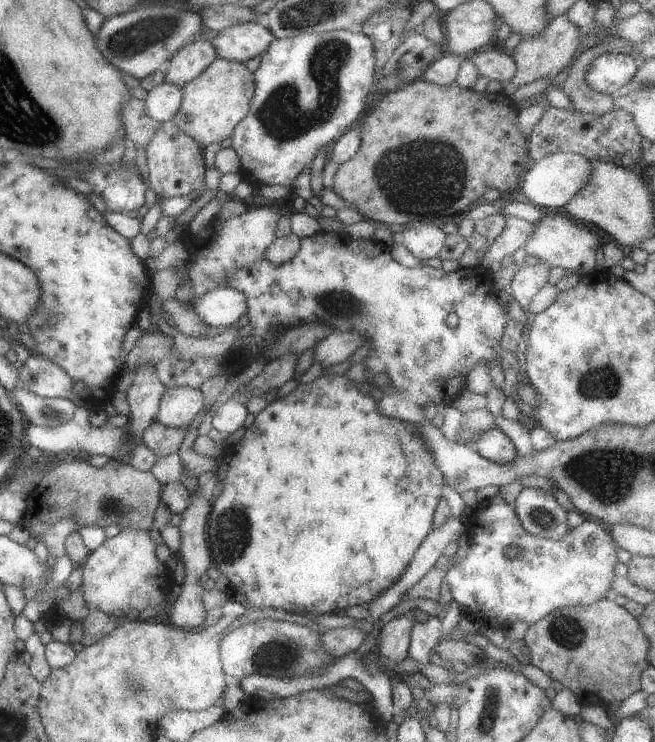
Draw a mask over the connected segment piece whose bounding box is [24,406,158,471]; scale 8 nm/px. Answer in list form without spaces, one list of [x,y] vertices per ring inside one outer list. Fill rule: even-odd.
[[[77,406],[73,416],[63,424],[54,427],[42,427],[41,425],[26,424],[24,428],[24,442],[40,451],[50,451],[51,454],[63,454],[64,452],[87,452],[89,455],[107,456],[109,459],[121,459],[126,456],[126,463],[138,471],[149,471],[158,456],[149,450],[141,441],[132,441],[125,432],[125,428],[101,425],[94,427],[87,420],[88,410],[85,406]]]

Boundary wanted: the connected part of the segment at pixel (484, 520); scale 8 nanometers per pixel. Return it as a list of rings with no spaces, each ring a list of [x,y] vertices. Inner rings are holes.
[[[498,492],[489,500],[487,508],[473,507],[469,514],[461,515],[464,518],[463,532],[470,542],[469,548],[465,558],[446,571],[443,581],[449,588],[451,600],[462,606],[468,618],[487,621],[488,618],[495,617],[499,624],[503,622],[507,627],[516,620],[534,623],[558,608],[590,605],[605,598],[605,592],[613,582],[617,546],[610,534],[597,523],[584,520],[572,530],[563,531],[563,535],[556,541],[537,538],[522,529],[515,516],[514,506],[506,504]],[[507,546],[519,548],[519,554],[513,560],[507,559],[503,554]]]

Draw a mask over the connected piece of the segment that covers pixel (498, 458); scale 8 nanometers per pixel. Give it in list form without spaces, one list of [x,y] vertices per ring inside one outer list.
[[[497,427],[482,432],[479,438],[471,444],[479,456],[494,463],[511,463],[516,459],[516,450],[507,435]]]

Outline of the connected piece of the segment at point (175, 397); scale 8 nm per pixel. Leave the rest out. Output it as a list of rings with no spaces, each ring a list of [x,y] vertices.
[[[164,387],[155,420],[163,426],[187,428],[201,408],[205,408],[204,396],[197,387]]]

